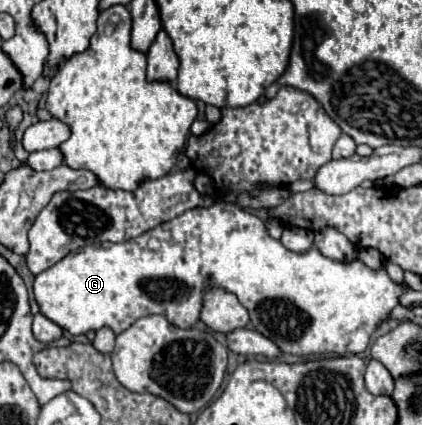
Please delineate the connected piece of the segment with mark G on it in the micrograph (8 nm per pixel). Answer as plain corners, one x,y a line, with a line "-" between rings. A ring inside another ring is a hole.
214,203
206,209
190,209
126,243
84,245
68,253
62,261
36,275
34,299
40,305
40,313
70,335
86,335
88,331
98,331
102,327
110,327
114,335
120,335
144,315
164,315
180,329
194,327
200,319
204,289
210,289
212,285
238,297
248,309
250,321
258,333
272,339
284,353
300,357
362,353
376,327
398,305
398,297
406,291
402,285
394,283
384,269
368,269
358,259
352,263
330,261
316,247
302,255
288,251
280,241
268,235
266,223
256,215
234,203
-
152,239
158,239
158,249
150,247

